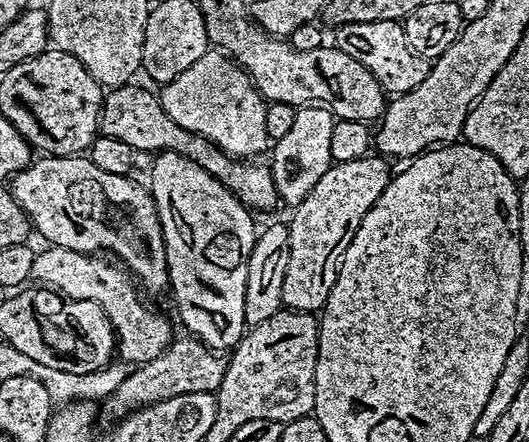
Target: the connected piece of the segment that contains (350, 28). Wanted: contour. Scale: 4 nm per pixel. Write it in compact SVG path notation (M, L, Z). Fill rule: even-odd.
M398 21L382 23L346 23L335 26L335 48L341 49L350 59L358 59L374 79L384 88L385 94L399 95L414 91L422 79L426 79L430 68L429 58L418 55L414 47L404 39L404 26Z

